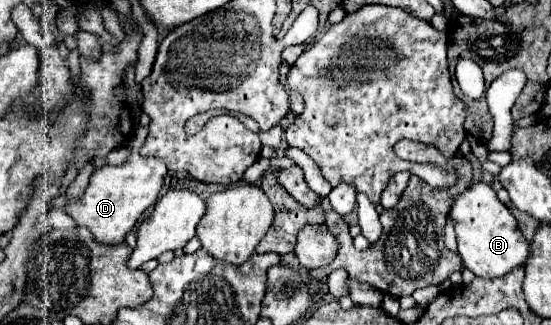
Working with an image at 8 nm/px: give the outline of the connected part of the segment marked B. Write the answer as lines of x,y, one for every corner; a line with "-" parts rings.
474,183
464,193
456,195
450,207
450,219
454,221
458,253
464,261
464,267
476,277
502,277
514,267
526,263
526,257
530,255
528,243
524,241
514,215
496,197
496,191
490,185

